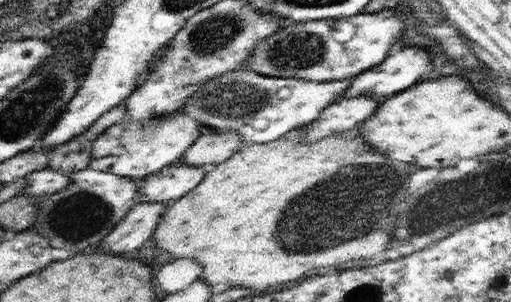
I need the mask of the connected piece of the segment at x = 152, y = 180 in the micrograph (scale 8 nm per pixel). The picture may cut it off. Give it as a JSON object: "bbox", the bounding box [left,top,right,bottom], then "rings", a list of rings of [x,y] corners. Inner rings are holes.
{"bbox":[136,157,204,204],"rings":[[[182,157],[164,166],[158,173],[144,177],[136,201],[169,204],[196,188],[204,176],[204,166],[185,164]]]}

